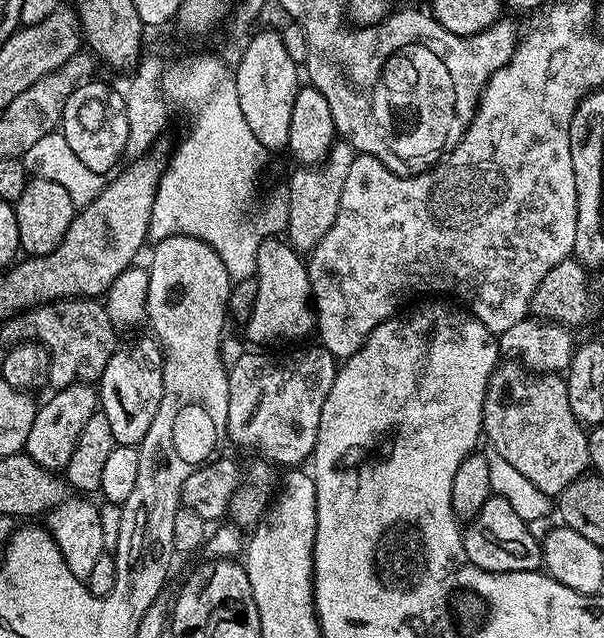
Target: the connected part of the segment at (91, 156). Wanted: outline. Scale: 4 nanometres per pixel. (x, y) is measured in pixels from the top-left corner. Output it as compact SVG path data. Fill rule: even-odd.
M98 81L84 82L74 89L72 96L68 96L62 113L60 133L85 167L106 176L123 161L128 141L128 117L125 115L123 95Z

